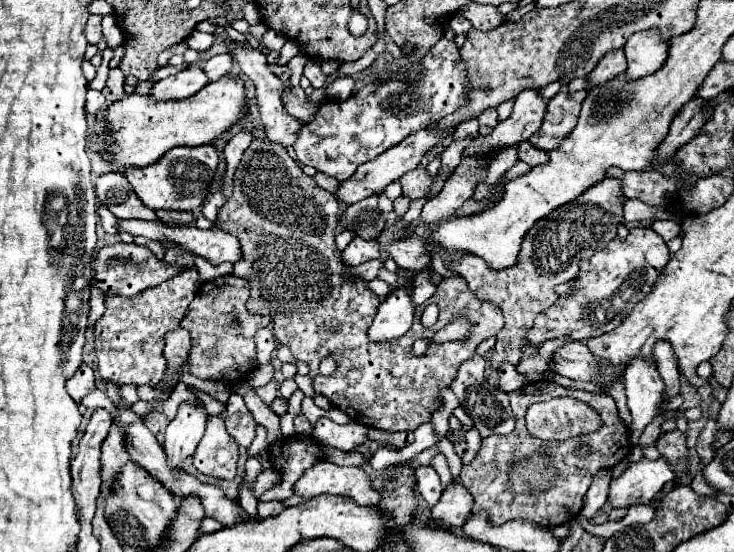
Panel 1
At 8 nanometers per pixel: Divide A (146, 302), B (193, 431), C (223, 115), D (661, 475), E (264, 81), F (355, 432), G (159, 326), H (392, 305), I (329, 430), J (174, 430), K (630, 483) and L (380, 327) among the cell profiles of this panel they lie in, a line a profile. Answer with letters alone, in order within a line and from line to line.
A G
B J
C
D K
E
F I
H L

